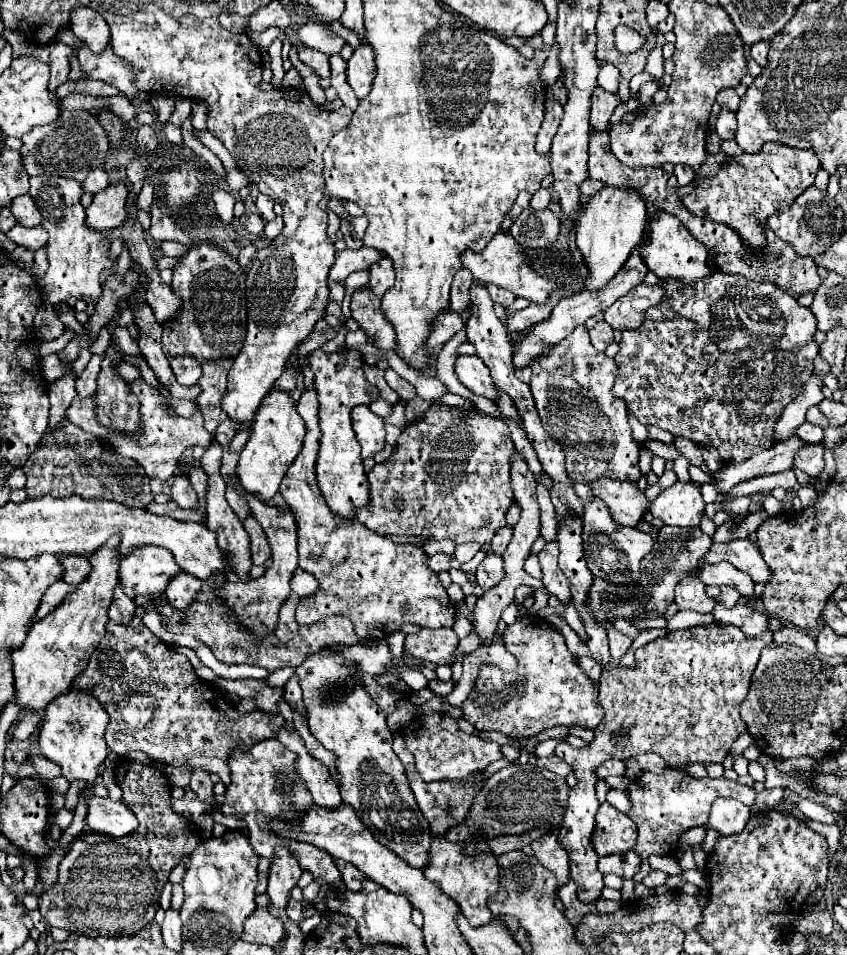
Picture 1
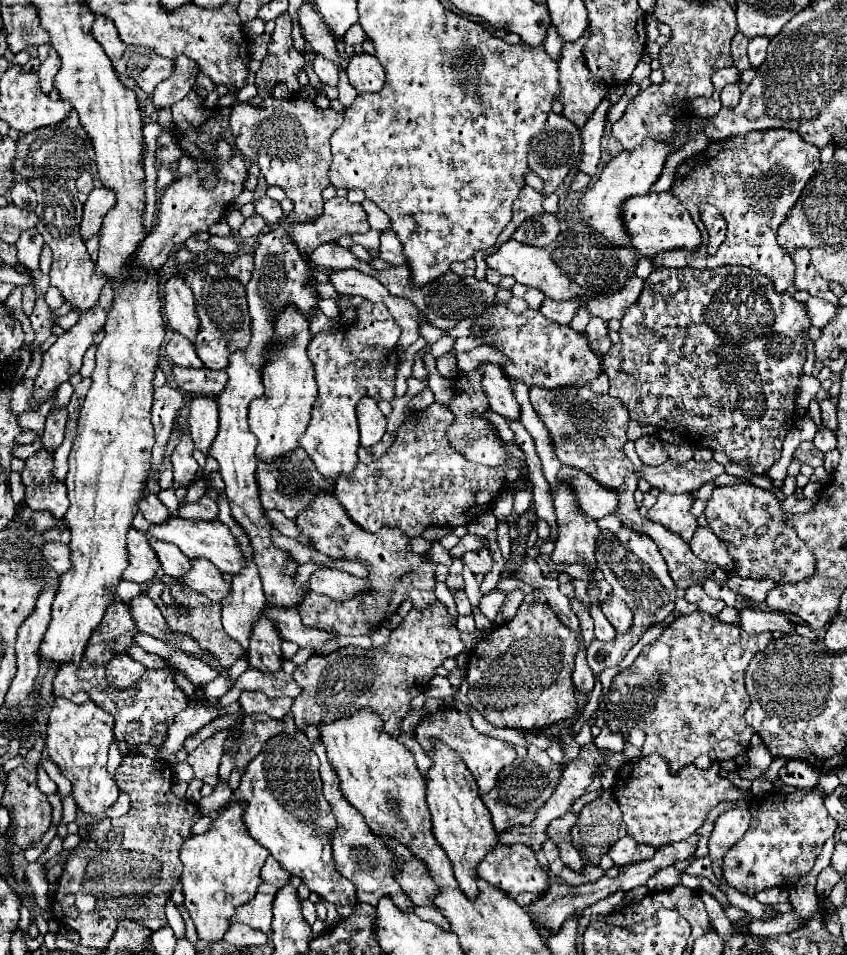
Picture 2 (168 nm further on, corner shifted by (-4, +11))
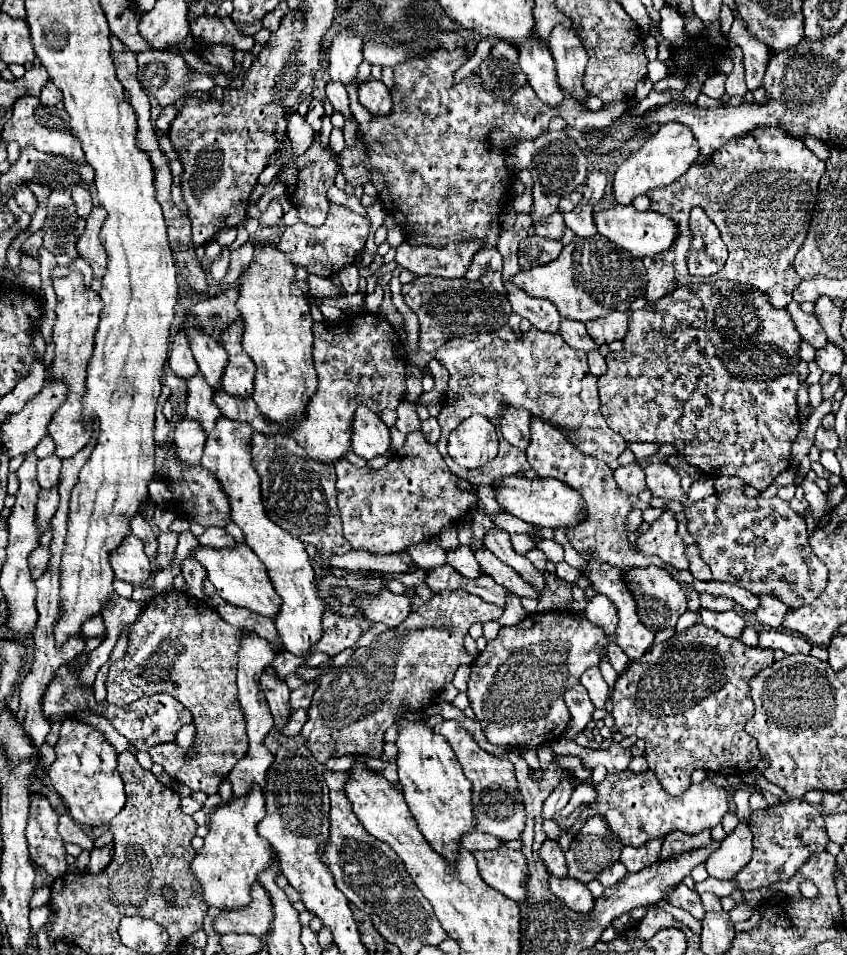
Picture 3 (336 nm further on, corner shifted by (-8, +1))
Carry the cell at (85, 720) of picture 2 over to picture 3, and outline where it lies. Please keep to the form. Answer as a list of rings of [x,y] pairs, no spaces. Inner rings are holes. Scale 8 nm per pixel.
[[[67,716],[61,724],[59,742],[55,746],[55,762],[49,768],[49,778],[55,792],[67,804],[71,818],[85,826],[105,826],[125,806],[123,780],[117,770],[117,752],[109,740],[93,726],[83,720]]]

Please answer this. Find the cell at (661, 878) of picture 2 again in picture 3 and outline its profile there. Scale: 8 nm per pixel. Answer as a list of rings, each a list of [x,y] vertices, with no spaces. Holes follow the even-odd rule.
[[[685,884],[675,886],[673,892],[667,896],[667,902],[671,902],[673,906],[679,906],[679,908],[691,912],[697,920],[703,920],[703,916],[705,916],[699,894],[695,890],[689,890]]]

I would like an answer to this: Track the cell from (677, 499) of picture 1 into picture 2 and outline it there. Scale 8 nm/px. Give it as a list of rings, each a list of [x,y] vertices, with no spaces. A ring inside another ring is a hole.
[[[661,492],[657,496],[657,504],[647,512],[647,518],[679,534],[683,542],[689,542],[693,532],[697,530],[697,518],[689,514],[693,502],[695,498],[691,494]]]

